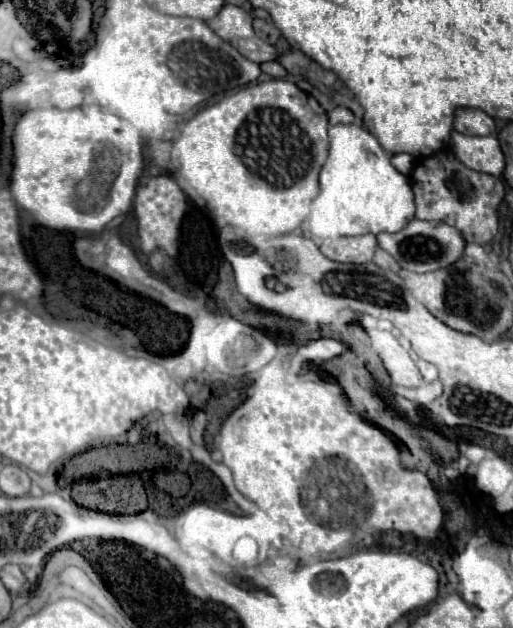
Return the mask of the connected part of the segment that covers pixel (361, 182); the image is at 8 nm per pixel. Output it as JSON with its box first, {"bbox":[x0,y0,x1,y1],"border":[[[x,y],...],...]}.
{"bbox":[307,124,415,240],"border":[[[335,124],[329,128],[329,158],[321,168],[319,186],[319,196],[311,202],[307,218],[307,230],[315,240],[363,232],[399,232],[403,224],[415,218],[409,178],[393,168],[377,136],[363,126]]]}

